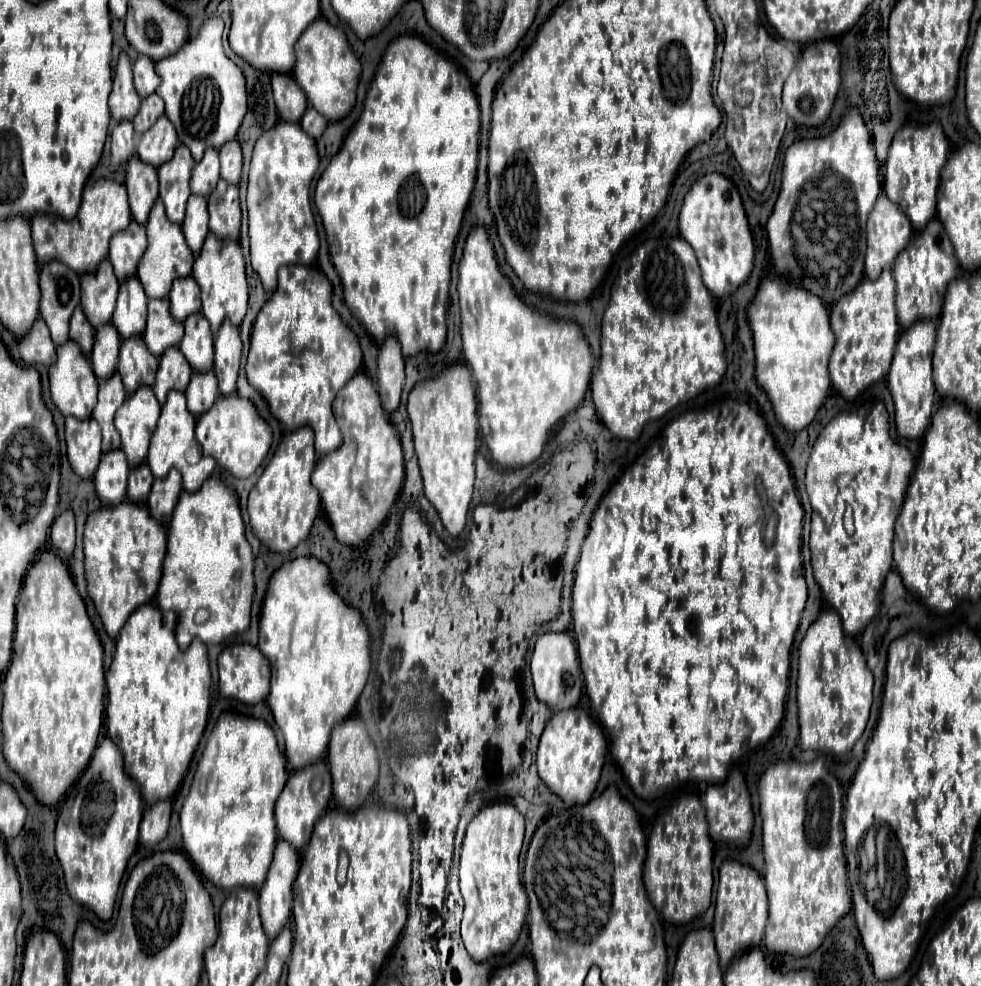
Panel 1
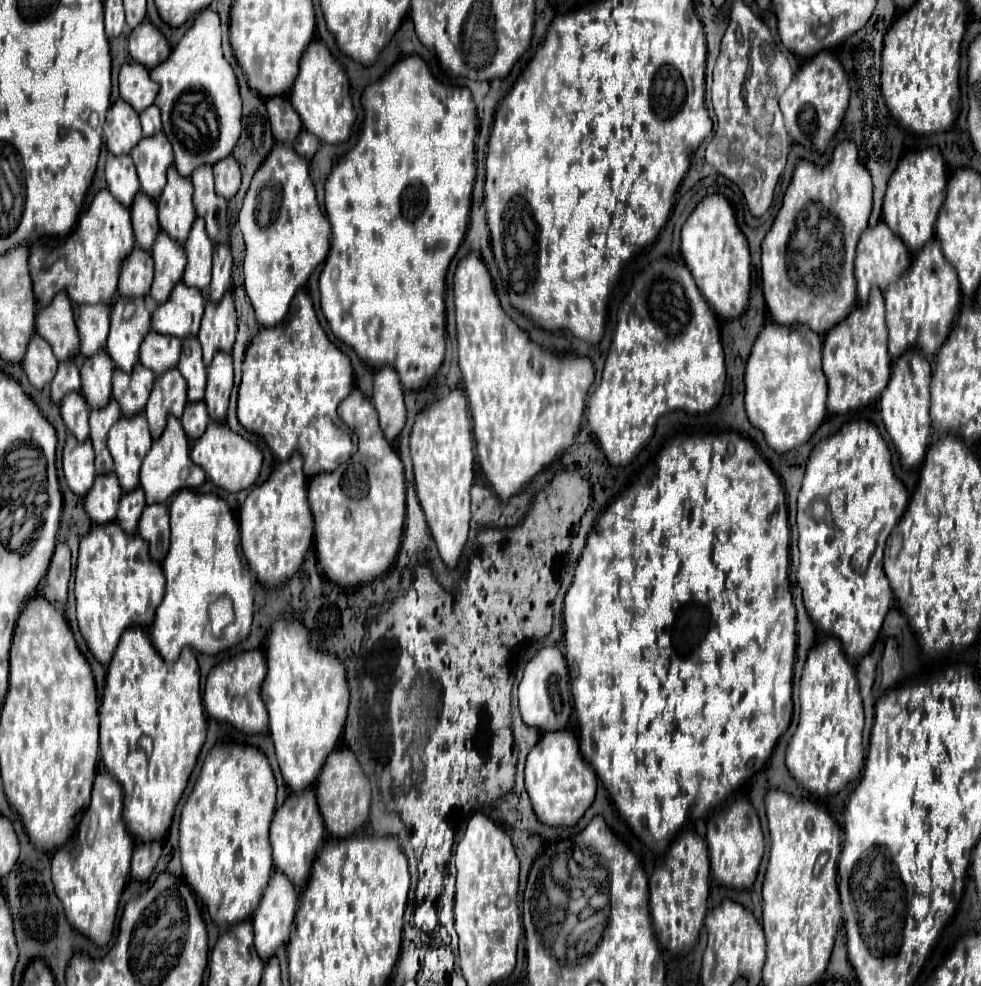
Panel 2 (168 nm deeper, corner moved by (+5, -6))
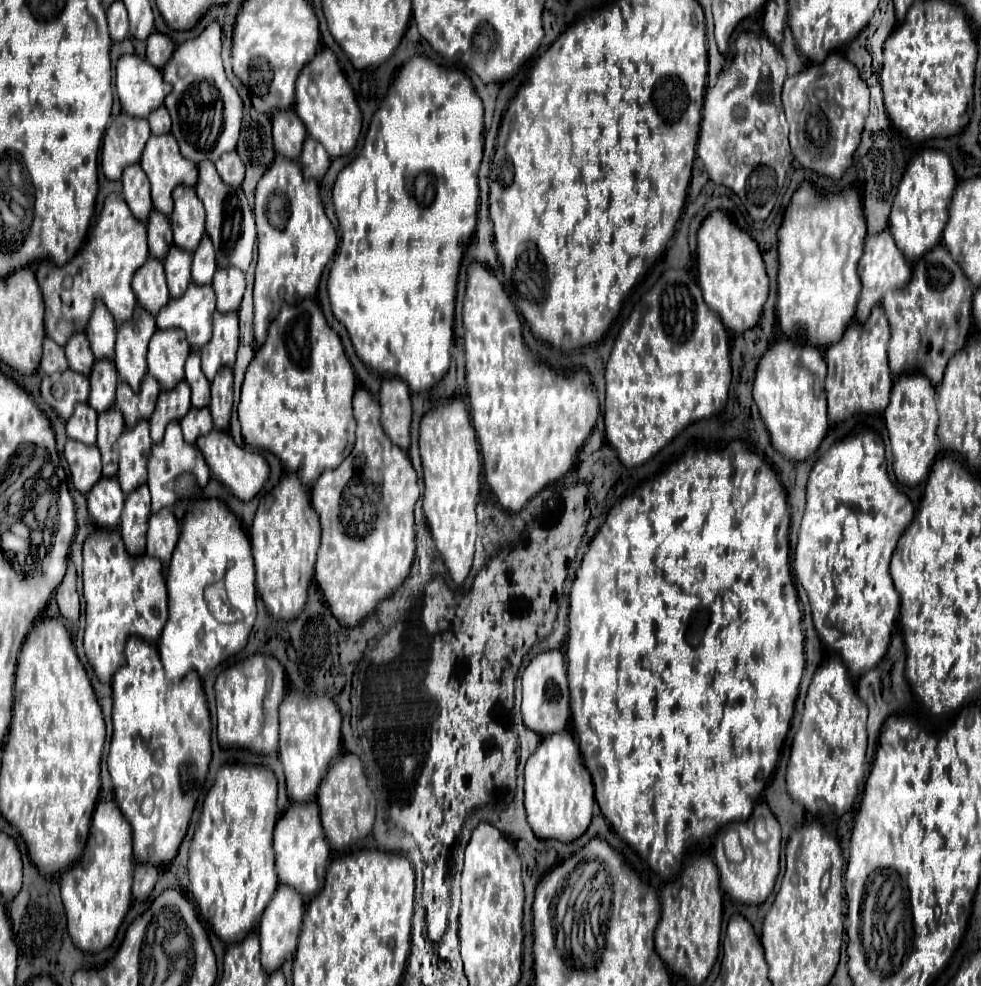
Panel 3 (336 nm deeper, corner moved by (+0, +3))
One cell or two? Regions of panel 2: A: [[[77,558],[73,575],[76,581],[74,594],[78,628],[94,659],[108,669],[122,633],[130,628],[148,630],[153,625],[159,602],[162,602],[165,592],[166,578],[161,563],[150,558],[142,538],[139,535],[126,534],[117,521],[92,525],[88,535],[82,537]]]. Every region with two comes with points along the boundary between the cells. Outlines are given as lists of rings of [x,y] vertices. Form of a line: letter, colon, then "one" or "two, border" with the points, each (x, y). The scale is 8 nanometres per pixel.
A: one

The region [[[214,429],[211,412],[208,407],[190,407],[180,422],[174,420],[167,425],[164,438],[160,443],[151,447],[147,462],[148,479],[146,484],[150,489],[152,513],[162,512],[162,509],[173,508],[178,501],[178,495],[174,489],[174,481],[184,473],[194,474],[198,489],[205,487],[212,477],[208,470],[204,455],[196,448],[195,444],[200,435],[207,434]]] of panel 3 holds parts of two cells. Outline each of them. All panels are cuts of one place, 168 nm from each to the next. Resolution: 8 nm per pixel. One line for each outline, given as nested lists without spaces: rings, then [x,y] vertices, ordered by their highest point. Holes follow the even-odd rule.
[[[190,407],[183,419],[180,419],[183,438],[187,443],[196,444],[200,435],[207,434],[214,429],[211,412],[208,407]]]
[[[174,420],[167,425],[164,438],[160,443],[155,443],[151,447],[147,462],[148,479],[146,484],[150,489],[152,513],[162,512],[162,509],[173,508],[178,501],[178,495],[174,489],[174,481],[184,473],[194,474],[198,489],[205,487],[212,477],[208,470],[207,462],[199,448],[192,443],[187,443],[183,438],[180,422]]]

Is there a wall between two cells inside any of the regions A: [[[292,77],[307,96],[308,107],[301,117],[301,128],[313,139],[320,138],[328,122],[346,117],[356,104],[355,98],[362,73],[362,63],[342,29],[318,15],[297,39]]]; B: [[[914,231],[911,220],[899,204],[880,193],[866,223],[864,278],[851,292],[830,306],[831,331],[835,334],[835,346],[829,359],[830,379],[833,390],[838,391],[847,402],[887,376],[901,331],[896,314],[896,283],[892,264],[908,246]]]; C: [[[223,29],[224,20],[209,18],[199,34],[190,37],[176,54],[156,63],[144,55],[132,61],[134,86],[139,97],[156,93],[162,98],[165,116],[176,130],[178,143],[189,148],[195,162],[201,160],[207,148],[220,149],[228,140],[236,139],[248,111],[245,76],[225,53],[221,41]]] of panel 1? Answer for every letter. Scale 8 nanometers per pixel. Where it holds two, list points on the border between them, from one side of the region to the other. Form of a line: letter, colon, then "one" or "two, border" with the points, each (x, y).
A: two, border (308, 105), (310, 104), (314, 107), (328, 121)
B: two, border (891, 269), (884, 268), (874, 279), (868, 276), (864, 277)
C: two, border (154, 63), (153, 69), (159, 79), (158, 86), (155, 89), (156, 92)

